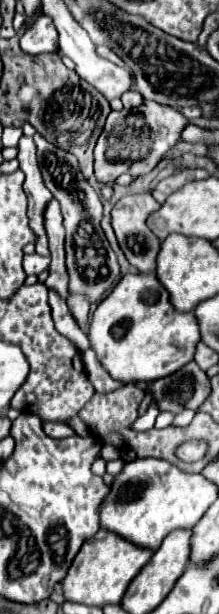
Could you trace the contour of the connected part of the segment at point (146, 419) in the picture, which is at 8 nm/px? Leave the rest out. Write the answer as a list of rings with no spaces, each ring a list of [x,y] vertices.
[[[150,402],[150,406],[148,406],[146,414],[144,414],[144,416],[140,416],[140,418],[132,424],[132,428],[130,428],[130,430],[134,430],[134,432],[146,432],[146,430],[154,428],[156,416],[158,416],[158,408],[156,408],[156,404],[154,404],[154,402]]]

